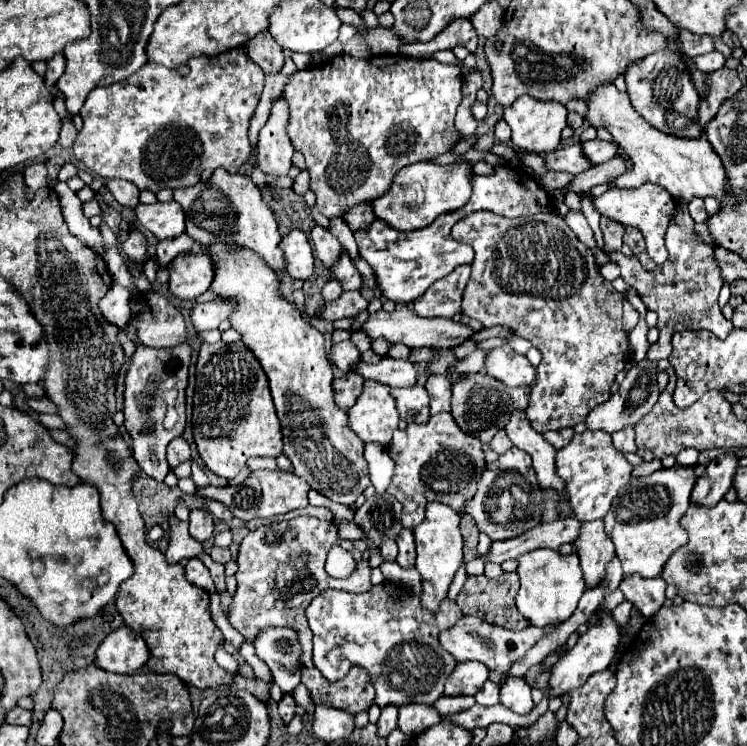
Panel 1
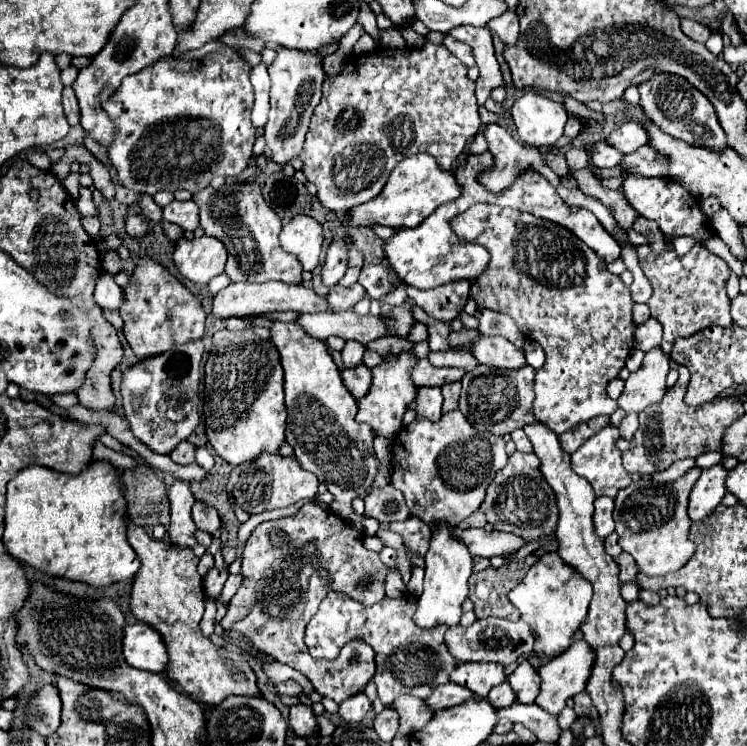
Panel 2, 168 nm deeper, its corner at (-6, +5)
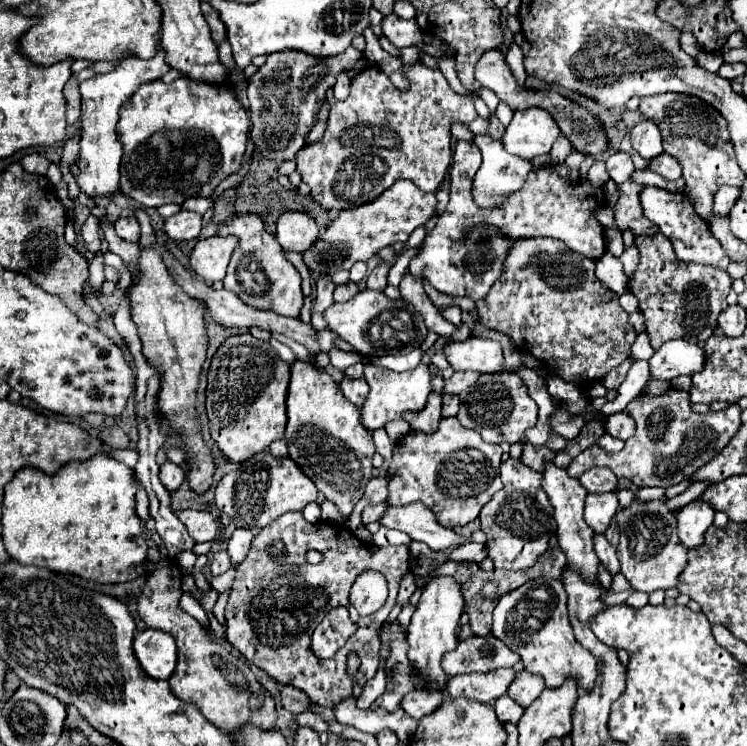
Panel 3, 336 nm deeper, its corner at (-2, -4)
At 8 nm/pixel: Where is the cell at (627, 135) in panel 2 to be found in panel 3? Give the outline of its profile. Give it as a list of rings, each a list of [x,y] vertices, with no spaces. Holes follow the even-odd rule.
[[[642,121],[630,129],[630,143],[634,151],[638,151],[644,159],[652,159],[664,151],[660,129],[652,121]]]

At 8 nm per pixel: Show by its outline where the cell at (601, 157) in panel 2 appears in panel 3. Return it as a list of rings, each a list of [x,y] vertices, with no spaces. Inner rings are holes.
[[[614,153],[606,159],[606,169],[608,169],[610,179],[616,181],[618,185],[622,185],[624,181],[630,179],[634,165],[632,165],[632,159],[626,153]]]

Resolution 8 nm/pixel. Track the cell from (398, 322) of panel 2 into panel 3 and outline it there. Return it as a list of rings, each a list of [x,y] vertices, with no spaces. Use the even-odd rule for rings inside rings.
[[[360,291],[350,303],[334,303],[324,311],[324,319],[328,329],[338,333],[344,341],[348,341],[358,353],[368,353],[376,357],[384,355],[404,355],[412,349],[418,349],[424,341],[428,329],[424,325],[422,315],[410,307],[410,303],[402,299],[388,299],[384,293],[378,291]]]

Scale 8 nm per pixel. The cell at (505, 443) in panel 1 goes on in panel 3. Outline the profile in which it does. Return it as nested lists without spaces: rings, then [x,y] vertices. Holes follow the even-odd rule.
[[[524,445],[524,451],[522,451],[522,463],[528,465],[530,469],[534,471],[542,471],[544,467],[544,459],[552,459],[556,453],[548,447],[540,447],[540,445]]]

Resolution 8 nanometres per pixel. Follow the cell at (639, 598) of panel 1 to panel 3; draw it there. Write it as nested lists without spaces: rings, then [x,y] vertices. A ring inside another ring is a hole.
[[[594,535],[594,549],[600,563],[610,571],[610,575],[620,573],[620,563],[616,559],[616,547],[612,547],[604,535]]]

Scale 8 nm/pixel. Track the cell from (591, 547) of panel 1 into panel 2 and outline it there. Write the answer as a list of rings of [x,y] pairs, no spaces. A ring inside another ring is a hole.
[[[598,496],[594,500],[594,526],[596,526],[596,534],[600,538],[606,538],[610,532],[614,532],[612,510],[614,510],[614,498]]]

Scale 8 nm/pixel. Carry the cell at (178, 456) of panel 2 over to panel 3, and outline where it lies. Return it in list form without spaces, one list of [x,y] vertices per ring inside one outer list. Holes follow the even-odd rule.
[[[166,461],[162,467],[160,467],[160,479],[164,483],[164,487],[168,491],[176,491],[184,479],[184,469],[174,465],[172,461]]]

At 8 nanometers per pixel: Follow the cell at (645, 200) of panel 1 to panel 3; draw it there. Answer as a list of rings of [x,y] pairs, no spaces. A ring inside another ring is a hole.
[[[644,187],[640,193],[640,203],[644,209],[644,217],[648,217],[654,225],[658,225],[658,229],[672,241],[674,251],[680,261],[704,263],[704,265],[712,265],[712,267],[720,267],[720,269],[728,267],[730,257],[726,255],[726,251],[718,243],[718,239],[710,233],[708,223],[698,217],[690,199],[686,199],[684,193],[670,193],[660,187]]]

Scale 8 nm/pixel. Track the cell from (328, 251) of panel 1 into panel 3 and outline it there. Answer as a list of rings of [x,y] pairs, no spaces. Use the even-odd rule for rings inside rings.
[[[318,275],[316,277],[316,301],[312,307],[312,327],[314,329],[324,329],[326,321],[322,319],[322,313],[326,307],[330,307],[332,301],[332,293],[336,289],[336,283],[332,281],[330,275]]]

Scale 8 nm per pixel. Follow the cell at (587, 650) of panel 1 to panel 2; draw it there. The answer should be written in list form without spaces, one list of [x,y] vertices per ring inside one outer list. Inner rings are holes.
[[[576,640],[562,656],[540,666],[542,686],[536,704],[558,718],[566,708],[566,700],[584,690],[592,664],[594,650],[584,640]]]

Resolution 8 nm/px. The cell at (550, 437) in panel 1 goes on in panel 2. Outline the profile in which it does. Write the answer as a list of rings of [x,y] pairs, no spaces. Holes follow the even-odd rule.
[[[598,416],[598,418],[592,418],[590,422],[584,422],[584,424],[578,424],[576,428],[568,430],[566,434],[558,436],[560,438],[560,444],[562,444],[562,450],[572,454],[574,450],[578,450],[586,438],[594,436],[598,430],[602,430],[602,426],[610,426],[610,418],[608,416]]]

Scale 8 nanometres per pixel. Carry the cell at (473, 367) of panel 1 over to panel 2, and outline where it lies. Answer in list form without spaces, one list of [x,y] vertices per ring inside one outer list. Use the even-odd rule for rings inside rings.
[[[458,350],[458,352],[430,352],[428,360],[436,368],[456,366],[456,368],[463,368],[468,372],[478,365],[477,360],[468,350]]]

